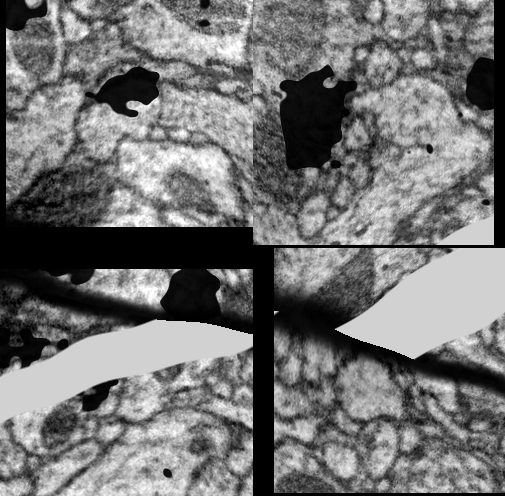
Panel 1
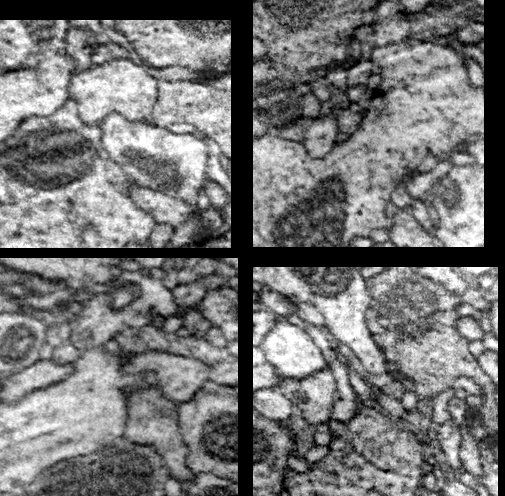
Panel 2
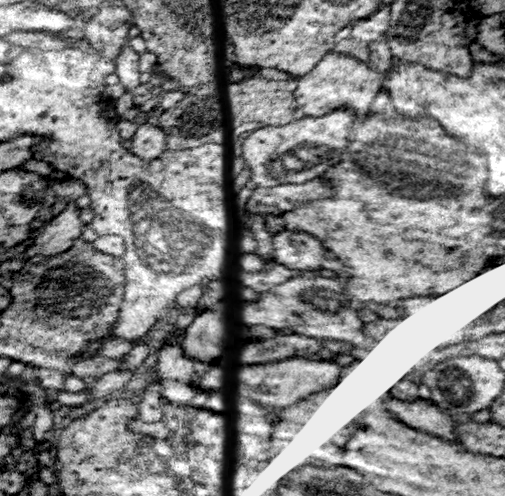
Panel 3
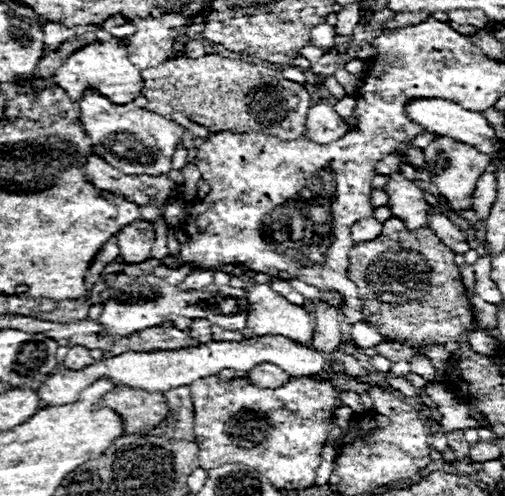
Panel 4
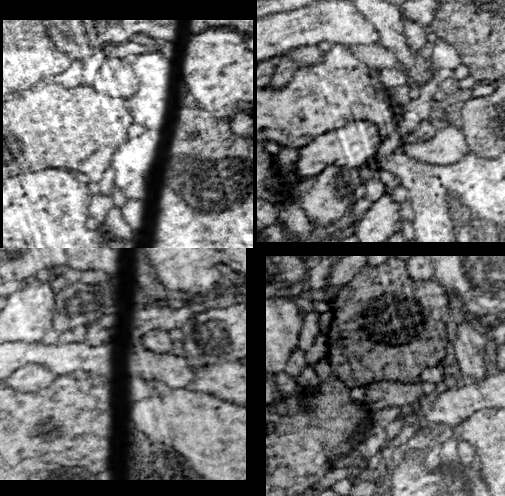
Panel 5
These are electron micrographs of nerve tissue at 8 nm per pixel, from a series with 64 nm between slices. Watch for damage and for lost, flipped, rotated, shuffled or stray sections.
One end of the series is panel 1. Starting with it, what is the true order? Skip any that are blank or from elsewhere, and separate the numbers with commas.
1, 2, 3, 4, 5

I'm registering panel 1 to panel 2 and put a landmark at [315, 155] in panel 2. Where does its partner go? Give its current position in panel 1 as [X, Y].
[312, 231]

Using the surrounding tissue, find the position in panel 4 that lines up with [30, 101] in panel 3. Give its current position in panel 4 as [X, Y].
[437, 73]

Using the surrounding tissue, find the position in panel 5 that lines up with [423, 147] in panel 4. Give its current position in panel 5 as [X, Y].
[355, 178]

